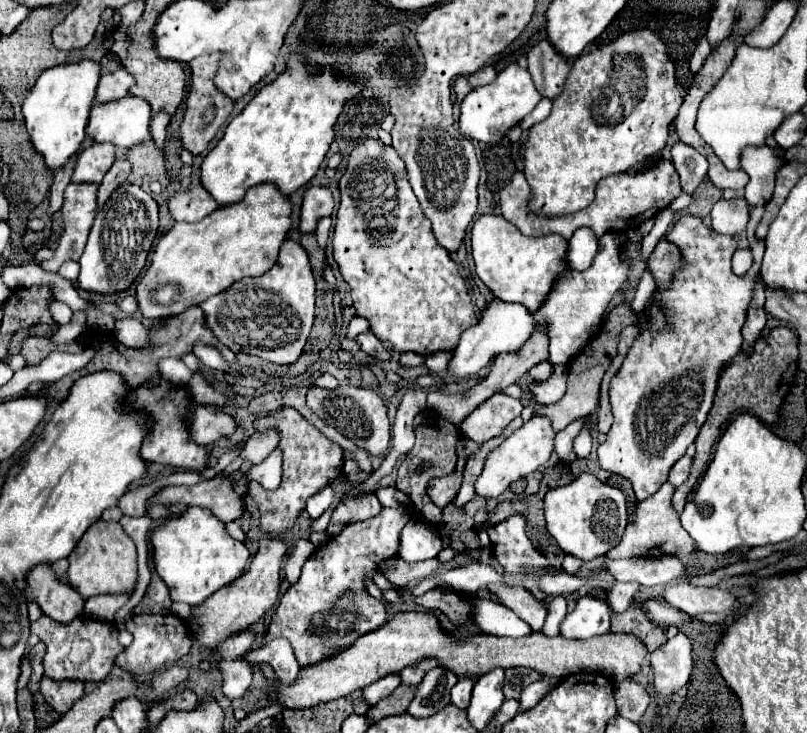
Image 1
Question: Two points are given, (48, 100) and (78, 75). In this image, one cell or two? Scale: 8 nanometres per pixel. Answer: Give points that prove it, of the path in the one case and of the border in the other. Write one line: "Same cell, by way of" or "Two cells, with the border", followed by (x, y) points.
Same cell, by way of (60, 87)

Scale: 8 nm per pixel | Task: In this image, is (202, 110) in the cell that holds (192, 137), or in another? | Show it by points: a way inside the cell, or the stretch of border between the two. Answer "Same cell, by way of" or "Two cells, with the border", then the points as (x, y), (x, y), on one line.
Same cell, by way of (195, 122)

